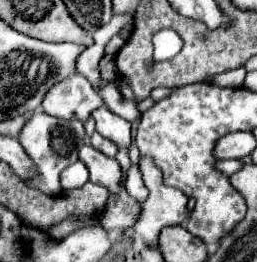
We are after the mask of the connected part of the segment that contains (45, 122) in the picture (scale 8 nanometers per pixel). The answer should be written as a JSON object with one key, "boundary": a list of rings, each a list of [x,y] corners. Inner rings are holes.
{"boundary":[[[37,111],[21,129],[19,143],[23,145],[27,155],[35,161],[35,165],[39,167],[39,173],[41,173],[29,185],[47,193],[47,195],[59,195],[59,191],[61,191],[59,175],[67,165],[77,161],[77,151],[85,143],[85,127],[81,121],[63,121],[63,119],[51,117],[43,111]]]}

